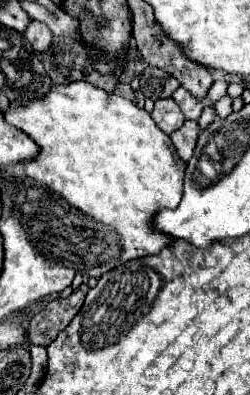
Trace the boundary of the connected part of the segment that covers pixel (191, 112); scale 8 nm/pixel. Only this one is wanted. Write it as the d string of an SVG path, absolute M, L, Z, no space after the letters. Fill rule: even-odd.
M179 86L179 88L173 92L171 98L179 104L181 112L183 112L185 118L189 118L189 120L197 120L197 118L201 116L203 108L211 106L210 100L205 100L205 98L197 100L197 98L195 98L191 92L187 92L183 86Z

